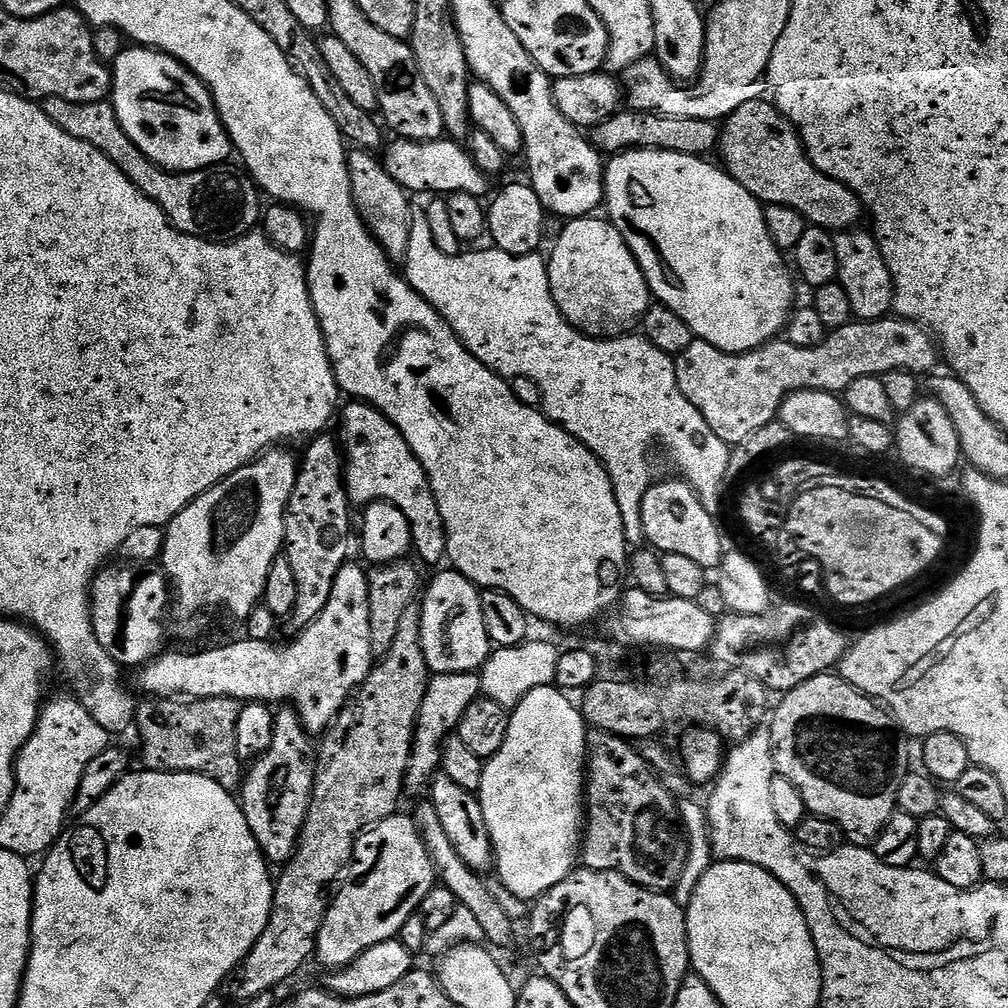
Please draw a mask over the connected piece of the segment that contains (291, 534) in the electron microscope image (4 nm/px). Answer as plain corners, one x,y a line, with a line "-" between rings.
320,434
307,441
308,449
304,452
304,460
299,461
294,494
290,494
288,508
284,512
284,547
282,555
290,562
294,570
294,579
298,585
298,602
294,606
290,623
296,630
303,630
313,624
326,610
326,602
330,602
330,590
334,590
334,578
338,578
338,570
349,563
348,547
354,544
354,520
352,524
353,505
344,488
344,454
342,445
335,435

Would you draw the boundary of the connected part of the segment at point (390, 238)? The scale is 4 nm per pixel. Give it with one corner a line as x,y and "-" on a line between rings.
353,147
348,152
348,173
350,174
350,190
354,198
354,206
360,211
362,222
367,226
368,233
379,242
384,249
385,256
393,262
403,261
410,246
410,226
412,225
412,213
414,205
411,204
410,194
386,170
383,159
375,152
369,152
363,148

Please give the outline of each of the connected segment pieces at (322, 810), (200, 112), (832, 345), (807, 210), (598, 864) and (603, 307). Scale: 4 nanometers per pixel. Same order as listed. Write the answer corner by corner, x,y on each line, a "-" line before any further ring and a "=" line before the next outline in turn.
419,603
409,606
402,618
398,635
394,638
394,646
390,646
390,650
375,661
364,685
356,689
348,705
336,715
332,727
323,733
324,745
321,748
319,745
318,748
314,790
306,822
296,844
296,853
283,865
281,872
284,873
275,877
272,909
266,922
266,930
262,930
258,942
254,942
248,957
231,981
232,996
236,1000
251,1002
263,992
278,989
279,984
286,983
308,959
313,959
318,930
326,918
326,910
330,903
330,893
337,881
343,877
348,865
352,863
357,838
378,822
397,815
399,808
396,807
400,804
400,795
405,795
406,792
408,759
412,756
416,719
422,710
422,698
426,698
430,679
428,662
420,637
420,615
=
143,46
125,47
122,54
111,65
112,94
110,103
118,114
118,122
122,122
122,130
159,168
167,168
169,172
197,172
203,168
212,168
215,164
223,164
233,155
234,149
212,92
185,64
178,62
157,48
=
889,314
882,320
856,320
851,324
829,331
824,341
813,348
792,345
786,338
769,340
752,352
723,352
704,340
695,340
682,354
675,357
678,386
694,410
706,418
706,426
722,438
722,442
735,446
746,442
754,430
773,423
780,415
782,402
790,394
802,390
835,392
842,394
857,378
883,377
894,370
902,370
917,378
931,373
938,360
938,344
927,327
913,320
901,320
=
752,99
741,100
719,129
718,155
724,159
723,167
763,205
790,206
798,210
811,227
827,228
833,234
855,229
860,215
863,217
866,212
859,198
842,182
816,169
804,149
800,133
775,104
767,99
=
593,731
588,737
588,754
586,757
586,823
582,829
582,864
583,867
599,872
617,872
643,888
650,888
654,892
671,893
686,866
689,852
689,842
685,833
681,831
681,819
678,800
669,793
659,776
650,765
636,752
635,747
622,736
615,736
609,732
=
605,217
569,219
548,256
551,293
559,312
585,335
615,338
633,331
652,303
645,275
622,234

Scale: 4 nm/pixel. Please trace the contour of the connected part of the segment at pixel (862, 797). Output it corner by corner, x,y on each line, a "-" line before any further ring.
825,674
810,678
810,682
802,682
802,686
783,693
781,700
784,701
782,701
777,708
775,705
774,711
770,716
770,724
772,720
770,747
776,759
777,773
786,778
790,778
790,782
794,782
794,786
798,786
798,794
802,794
802,802
806,802
806,806
811,815
830,818
834,822
838,822
838,826
842,826
842,830
844,831
844,839
849,845
875,845
878,834
882,834
886,822
890,822
892,815
898,811
896,806
898,802
898,789
902,786
902,778
906,778
910,769
913,767
912,752
908,749
910,740
904,729
896,723
896,717
892,715
891,711
885,710
877,701
873,700
872,697
864,695
863,692
859,692
857,688
852,687
852,685
845,684
839,674

